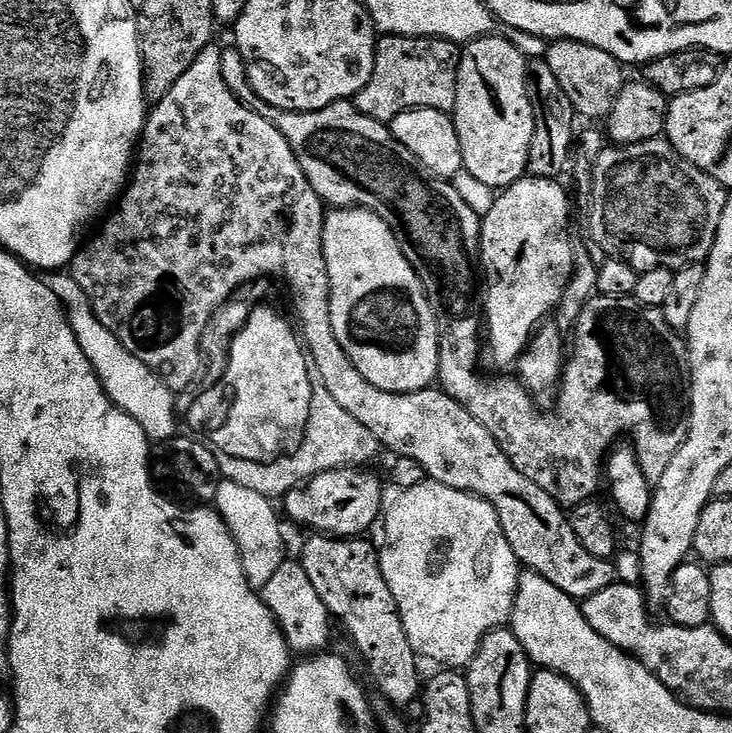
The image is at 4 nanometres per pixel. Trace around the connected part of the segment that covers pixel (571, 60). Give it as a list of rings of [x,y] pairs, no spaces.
[[[577,40],[551,41],[546,59],[554,78],[558,78],[558,86],[566,90],[566,98],[570,98],[572,111],[577,117],[589,116],[592,119],[589,121],[600,122],[612,113],[614,102],[618,102],[618,94],[622,94],[626,83],[625,65],[606,54],[606,50]]]

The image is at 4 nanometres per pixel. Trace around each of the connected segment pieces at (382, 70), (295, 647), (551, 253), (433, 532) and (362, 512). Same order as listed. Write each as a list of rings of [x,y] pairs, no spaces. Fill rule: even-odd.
[[[384,34],[376,42],[372,80],[354,97],[356,108],[375,120],[390,122],[398,114],[415,108],[455,113],[461,49],[451,40],[430,36]]]
[[[298,560],[284,561],[261,591],[261,599],[280,624],[280,629],[287,638],[288,647],[293,653],[312,656],[327,649],[325,647],[330,640],[332,628],[334,629],[332,619],[322,598],[311,585],[305,568]]]
[[[528,174],[523,180],[514,182],[509,188],[503,189],[497,195],[494,206],[482,218],[480,225],[480,243],[478,245],[478,253],[484,259],[484,268],[488,271],[488,293],[484,296],[484,312],[482,311],[482,324],[486,329],[486,360],[493,364],[494,367],[500,368],[496,370],[508,370],[508,368],[517,363],[520,355],[528,348],[528,344],[532,341],[532,337],[537,328],[545,323],[555,313],[556,308],[560,304],[562,294],[566,290],[566,286],[572,277],[572,261],[574,259],[574,251],[572,252],[572,236],[568,233],[568,223],[572,220],[572,204],[568,201],[568,192],[556,180],[543,180],[537,176]]]
[[[425,479],[424,483],[413,488],[403,489],[396,501],[387,505],[382,516],[384,524],[384,545],[379,545],[380,569],[386,578],[386,586],[390,586],[390,594],[394,594],[394,602],[398,602],[398,610],[402,614],[402,626],[406,630],[406,638],[410,638],[410,646],[417,657],[433,660],[448,670],[464,670],[471,664],[478,650],[484,645],[484,640],[497,628],[505,627],[512,619],[512,607],[518,590],[518,582],[522,565],[517,560],[514,550],[510,550],[510,542],[506,542],[506,534],[502,530],[502,522],[489,500],[483,500],[473,492],[454,490],[450,486],[442,486],[437,480]]]
[[[363,467],[339,468],[323,472],[312,480],[292,488],[282,500],[282,512],[296,524],[312,528],[313,533],[337,538],[360,538],[372,523],[379,521],[385,507],[384,488],[374,473]],[[284,504],[284,508],[283,508]],[[288,515],[288,516],[287,516]]]

